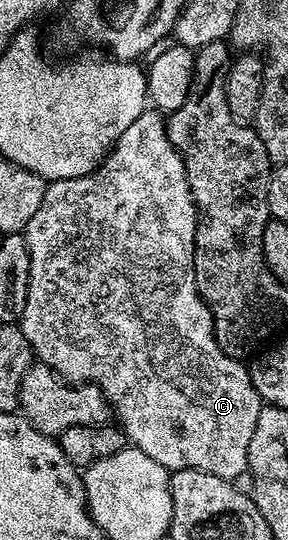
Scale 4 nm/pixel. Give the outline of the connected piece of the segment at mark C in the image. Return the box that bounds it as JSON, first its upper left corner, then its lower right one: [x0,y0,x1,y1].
[20,111,263,479]

